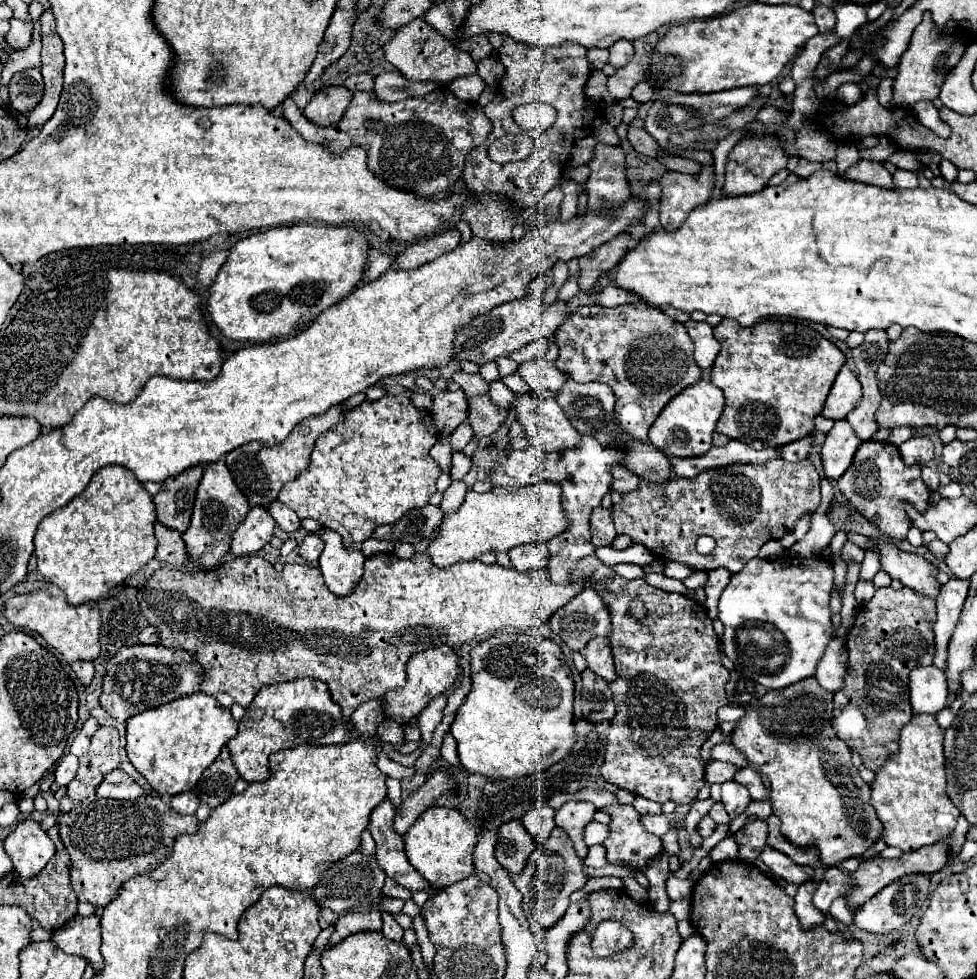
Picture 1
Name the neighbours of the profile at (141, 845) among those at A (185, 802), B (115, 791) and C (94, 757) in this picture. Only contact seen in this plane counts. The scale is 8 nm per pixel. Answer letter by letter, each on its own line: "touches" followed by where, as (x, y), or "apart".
A: touches (177, 811)
B: touches (120, 799)
C: touches (86, 800)

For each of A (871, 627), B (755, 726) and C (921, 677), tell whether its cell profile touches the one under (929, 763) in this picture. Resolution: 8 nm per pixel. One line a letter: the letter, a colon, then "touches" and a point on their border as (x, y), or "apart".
A: touches (897, 742)
B: touches (875, 811)
C: touches (924, 713)

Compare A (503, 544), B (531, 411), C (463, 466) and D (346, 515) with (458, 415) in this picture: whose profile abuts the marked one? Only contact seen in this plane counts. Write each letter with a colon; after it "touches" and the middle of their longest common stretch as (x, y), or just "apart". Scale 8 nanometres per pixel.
A: apart
B: apart
C: apart
D: touches (434, 423)

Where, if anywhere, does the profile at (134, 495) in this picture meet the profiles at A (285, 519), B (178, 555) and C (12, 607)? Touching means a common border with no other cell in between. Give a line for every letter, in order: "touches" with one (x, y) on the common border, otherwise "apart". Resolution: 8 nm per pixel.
A: apart
B: touches (155, 538)
C: touches (66, 596)

